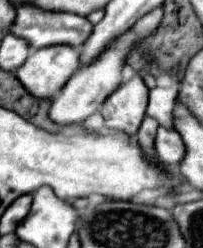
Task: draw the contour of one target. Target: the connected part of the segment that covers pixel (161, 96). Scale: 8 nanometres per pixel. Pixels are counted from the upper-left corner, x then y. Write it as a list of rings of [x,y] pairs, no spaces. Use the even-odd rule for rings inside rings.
[[[153,88],[149,90],[149,106],[147,116],[155,118],[159,126],[167,130],[175,130],[173,122],[173,108],[175,108],[177,88]]]

